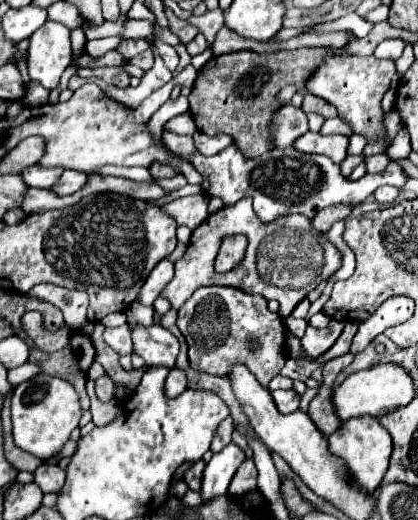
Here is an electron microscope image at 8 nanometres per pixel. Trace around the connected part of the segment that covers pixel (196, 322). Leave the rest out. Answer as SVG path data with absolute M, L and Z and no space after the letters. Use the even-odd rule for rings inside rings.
M200 287L194 291L194 295L178 309L178 329L186 337L188 343L188 361L192 369L198 369L202 373L218 375L218 377L228 377L230 369L238 363L246 365L250 373L260 381L262 387L268 387L274 375L278 375L288 359L286 353L286 327L282 323L282 317L278 313L268 311L266 299L260 295L250 295L234 287ZM256 335L260 347L256 351L248 349L248 337Z

